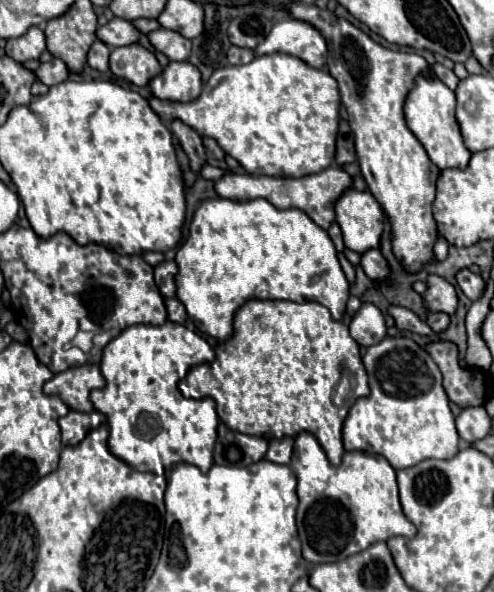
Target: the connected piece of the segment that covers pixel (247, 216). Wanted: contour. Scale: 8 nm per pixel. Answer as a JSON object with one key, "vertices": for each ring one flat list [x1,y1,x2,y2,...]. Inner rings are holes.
{"vertices":[[212,198,202,202,194,212,188,236,180,244,174,260,178,264,176,298,184,304,188,316,194,318,196,328,220,342,232,336,234,314,250,298,318,302,330,310,334,320,340,320,346,310,350,284,340,268,336,248,328,232,312,222,302,210,278,210,264,198,248,202]]}

